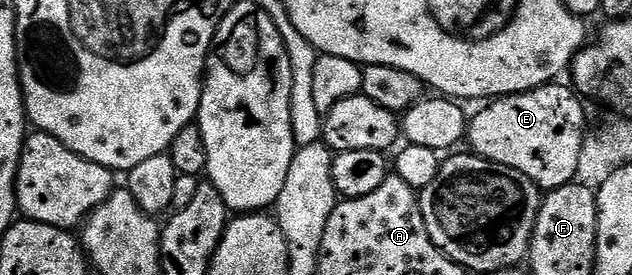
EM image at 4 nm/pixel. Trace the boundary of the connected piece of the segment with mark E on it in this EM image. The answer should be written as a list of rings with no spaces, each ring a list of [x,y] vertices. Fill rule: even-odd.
[[[560,84],[539,85],[525,93],[489,100],[485,109],[471,114],[466,134],[467,148],[475,156],[514,170],[533,186],[540,188],[541,185],[541,190],[551,191],[573,184],[586,138],[585,102],[567,84]]]

